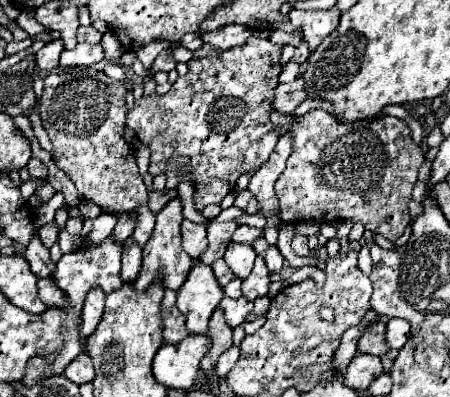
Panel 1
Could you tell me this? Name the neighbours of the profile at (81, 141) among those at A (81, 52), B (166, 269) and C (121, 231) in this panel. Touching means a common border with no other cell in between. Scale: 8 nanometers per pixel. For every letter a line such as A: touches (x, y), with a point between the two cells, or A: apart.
A: touches (93, 64)
B: touches (151, 232)
C: touches (135, 223)

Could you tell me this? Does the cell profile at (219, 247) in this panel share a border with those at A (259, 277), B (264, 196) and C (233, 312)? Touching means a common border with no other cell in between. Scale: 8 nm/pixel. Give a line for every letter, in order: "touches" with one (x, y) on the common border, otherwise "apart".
A: apart
B: apart
C: apart

